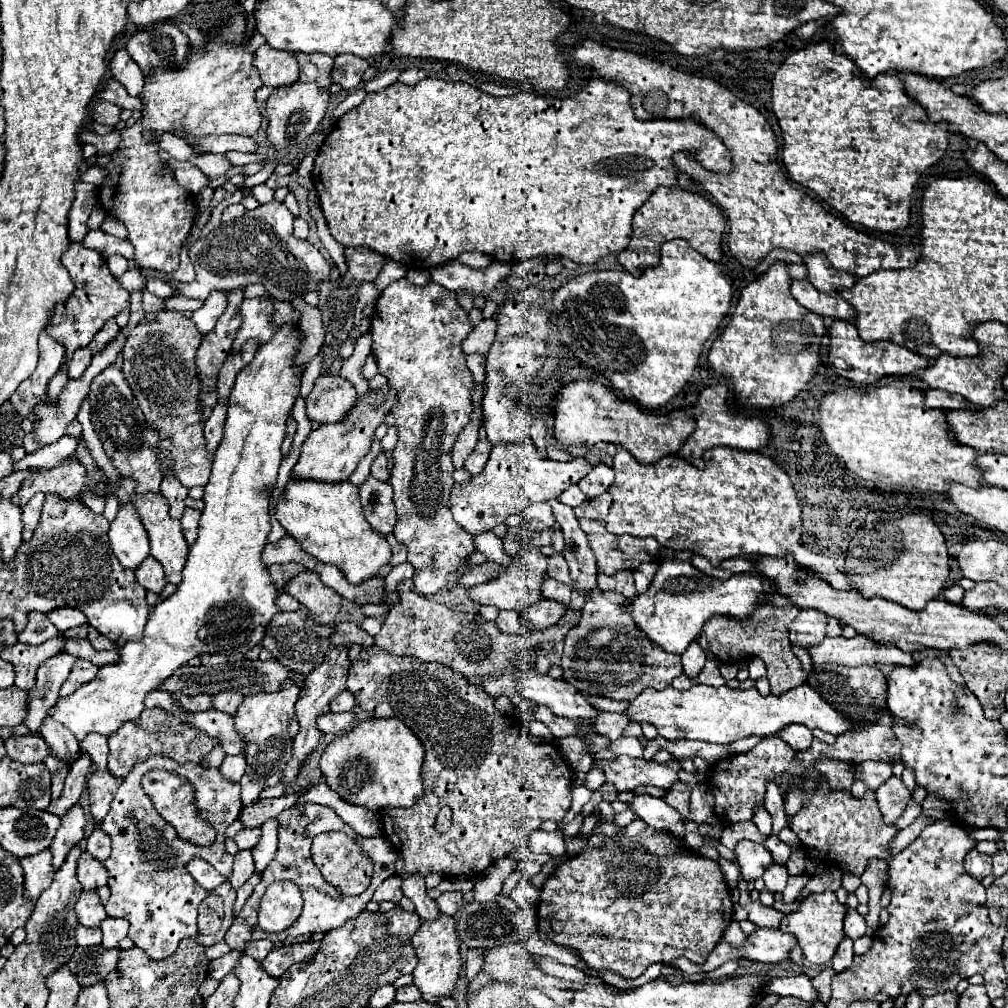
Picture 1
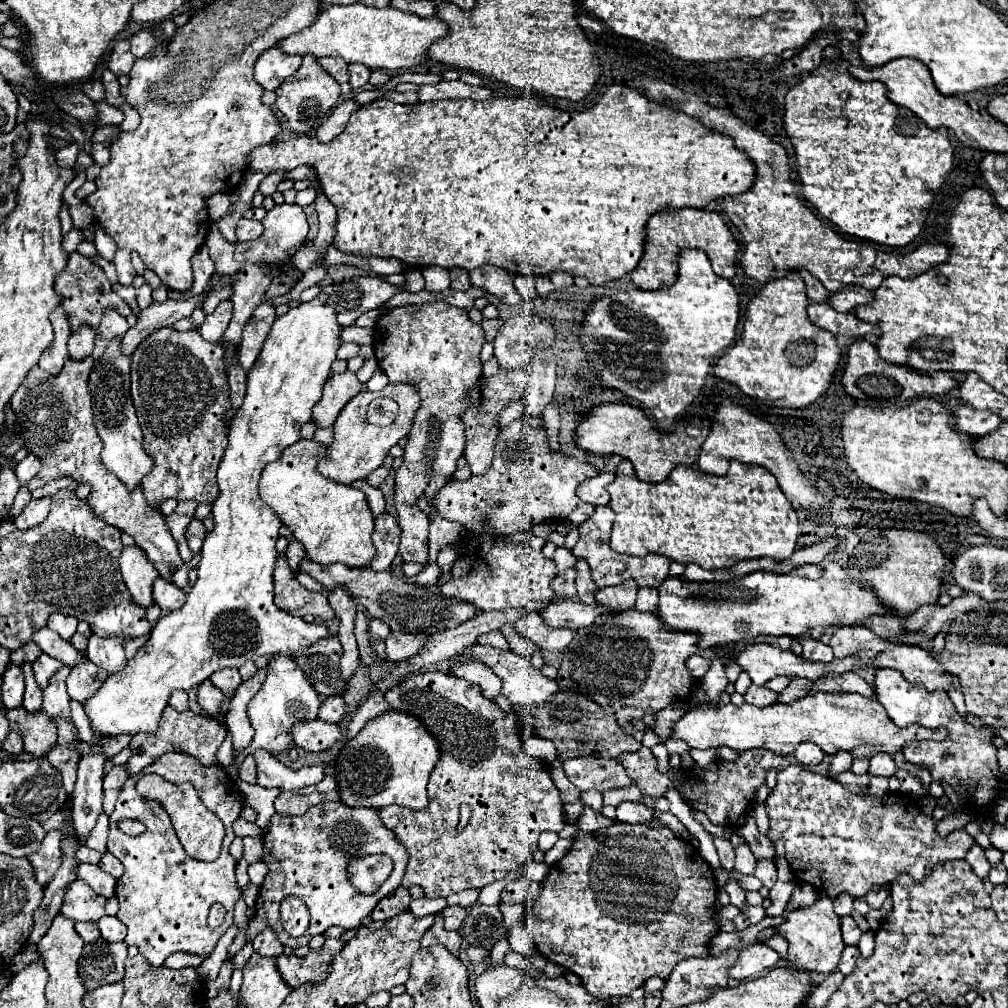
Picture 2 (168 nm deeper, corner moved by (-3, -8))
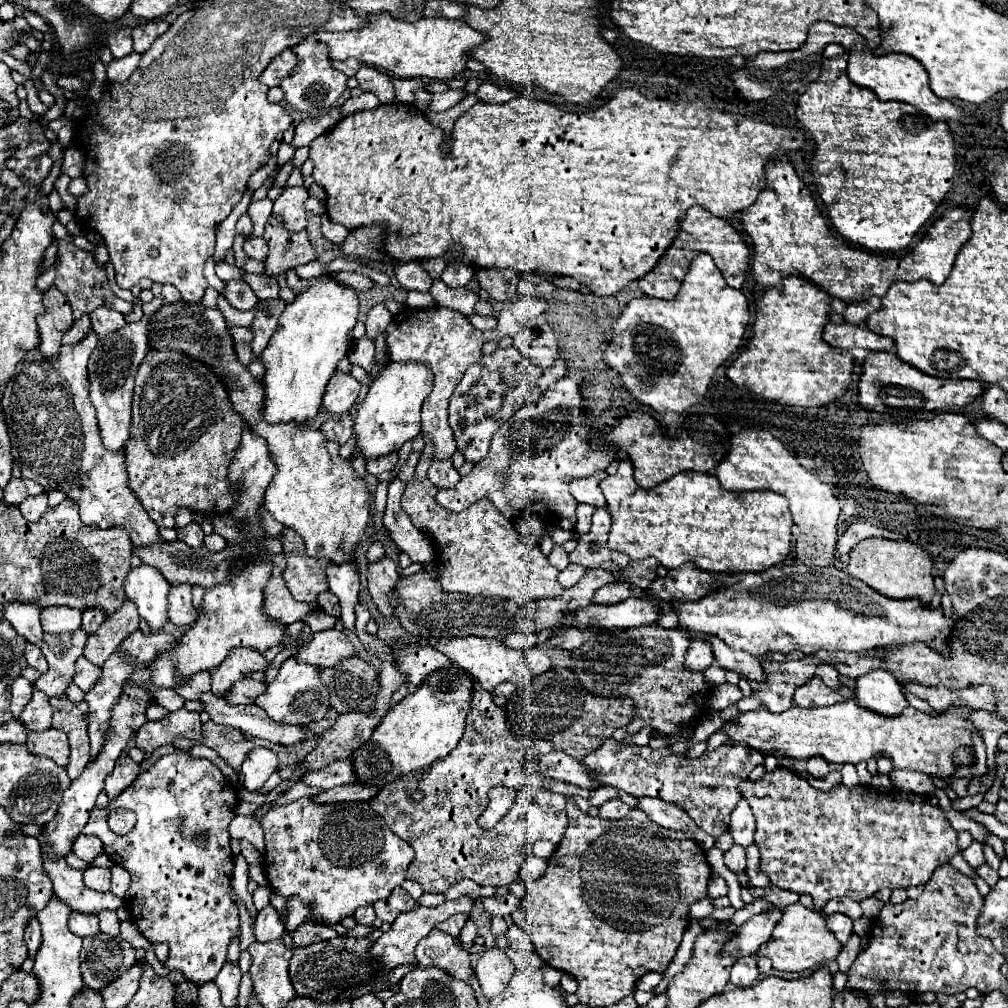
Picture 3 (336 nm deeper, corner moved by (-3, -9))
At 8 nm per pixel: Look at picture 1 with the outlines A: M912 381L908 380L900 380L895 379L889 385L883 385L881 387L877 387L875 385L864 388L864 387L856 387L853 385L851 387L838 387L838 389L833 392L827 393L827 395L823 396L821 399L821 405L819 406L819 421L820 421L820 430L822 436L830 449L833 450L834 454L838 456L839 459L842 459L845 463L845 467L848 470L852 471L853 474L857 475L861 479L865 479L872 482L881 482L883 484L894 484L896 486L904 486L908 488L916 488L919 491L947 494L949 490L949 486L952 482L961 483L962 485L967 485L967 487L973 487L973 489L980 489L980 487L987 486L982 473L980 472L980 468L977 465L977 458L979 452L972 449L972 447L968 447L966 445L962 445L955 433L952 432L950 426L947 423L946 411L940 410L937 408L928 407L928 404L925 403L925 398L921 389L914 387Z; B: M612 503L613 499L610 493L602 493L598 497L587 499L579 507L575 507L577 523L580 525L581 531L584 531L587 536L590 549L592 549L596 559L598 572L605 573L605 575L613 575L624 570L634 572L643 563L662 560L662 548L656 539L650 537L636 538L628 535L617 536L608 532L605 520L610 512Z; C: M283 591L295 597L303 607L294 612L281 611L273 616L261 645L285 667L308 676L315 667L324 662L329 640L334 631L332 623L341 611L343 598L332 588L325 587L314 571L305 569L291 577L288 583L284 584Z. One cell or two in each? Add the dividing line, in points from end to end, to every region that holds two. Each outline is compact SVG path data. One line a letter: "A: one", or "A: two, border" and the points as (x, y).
A: one
B: one
C: two, border (304, 607), (316, 621), (323, 624), (331, 624)

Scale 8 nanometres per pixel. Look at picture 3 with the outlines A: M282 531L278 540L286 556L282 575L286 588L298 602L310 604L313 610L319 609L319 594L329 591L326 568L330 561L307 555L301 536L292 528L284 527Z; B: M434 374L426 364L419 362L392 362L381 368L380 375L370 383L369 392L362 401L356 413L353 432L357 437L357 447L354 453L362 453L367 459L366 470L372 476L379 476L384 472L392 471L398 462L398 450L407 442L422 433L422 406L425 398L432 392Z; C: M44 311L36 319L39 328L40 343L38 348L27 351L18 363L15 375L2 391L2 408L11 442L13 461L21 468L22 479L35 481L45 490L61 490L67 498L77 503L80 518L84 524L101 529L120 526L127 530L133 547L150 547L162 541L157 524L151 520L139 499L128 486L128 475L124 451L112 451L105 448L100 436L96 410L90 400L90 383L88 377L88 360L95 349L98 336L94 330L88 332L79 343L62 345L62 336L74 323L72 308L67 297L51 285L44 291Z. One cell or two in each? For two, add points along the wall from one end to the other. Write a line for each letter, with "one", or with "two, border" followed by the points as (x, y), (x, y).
A: one
B: two, border (396, 451), (381, 455), (367, 459)
C: two, border (62, 345), (58, 349), (57, 355), (52, 357), (43, 355), (38, 347)

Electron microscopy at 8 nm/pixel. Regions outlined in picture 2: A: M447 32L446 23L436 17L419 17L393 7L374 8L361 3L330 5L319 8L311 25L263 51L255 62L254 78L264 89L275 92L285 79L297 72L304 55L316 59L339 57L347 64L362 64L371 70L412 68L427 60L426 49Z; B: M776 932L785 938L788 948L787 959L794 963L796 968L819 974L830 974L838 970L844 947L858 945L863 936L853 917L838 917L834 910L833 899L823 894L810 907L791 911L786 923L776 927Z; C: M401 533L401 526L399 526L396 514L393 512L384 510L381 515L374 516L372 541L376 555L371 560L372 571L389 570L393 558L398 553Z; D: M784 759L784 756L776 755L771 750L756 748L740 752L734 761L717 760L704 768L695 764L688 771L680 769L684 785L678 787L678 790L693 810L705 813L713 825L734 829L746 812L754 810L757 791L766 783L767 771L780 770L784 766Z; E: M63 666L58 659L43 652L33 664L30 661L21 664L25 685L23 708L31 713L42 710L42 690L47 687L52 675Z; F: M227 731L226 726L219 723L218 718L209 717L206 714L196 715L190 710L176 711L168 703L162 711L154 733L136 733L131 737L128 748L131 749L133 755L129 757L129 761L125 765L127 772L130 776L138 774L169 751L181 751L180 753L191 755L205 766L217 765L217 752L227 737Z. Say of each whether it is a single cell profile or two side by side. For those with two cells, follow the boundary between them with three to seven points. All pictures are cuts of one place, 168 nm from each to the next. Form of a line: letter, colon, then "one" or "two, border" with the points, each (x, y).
A: two, border (275, 46), (289, 54), (297, 54), (301, 58)
B: two, border (840, 918), (841, 937), (846, 944)
C: one
D: one
E: two, border (32, 664), (33, 677), (42, 689)
F: one

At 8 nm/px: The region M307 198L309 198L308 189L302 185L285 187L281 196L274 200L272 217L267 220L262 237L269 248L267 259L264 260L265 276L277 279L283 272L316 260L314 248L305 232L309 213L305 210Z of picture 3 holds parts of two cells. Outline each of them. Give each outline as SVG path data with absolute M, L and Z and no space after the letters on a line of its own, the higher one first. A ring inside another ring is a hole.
M304 185L285 187L281 196L274 200L272 217L280 217L284 228L290 232L305 231L309 213L305 210L307 198L309 198L308 189Z
M280 217L269 218L264 231L262 238L269 248L264 260L265 276L277 279L283 272L316 260L307 233L288 231Z

